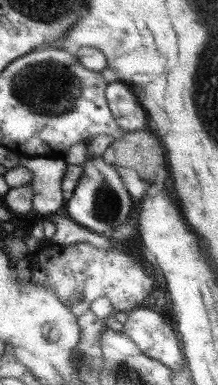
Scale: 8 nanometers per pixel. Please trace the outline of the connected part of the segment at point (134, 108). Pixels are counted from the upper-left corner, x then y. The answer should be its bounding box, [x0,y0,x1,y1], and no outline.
[104,79,146,132]

